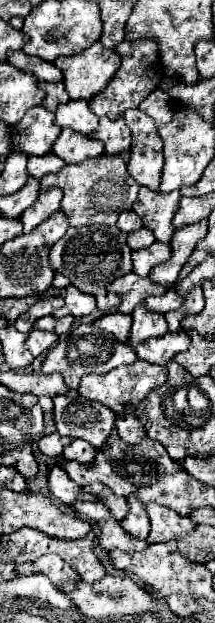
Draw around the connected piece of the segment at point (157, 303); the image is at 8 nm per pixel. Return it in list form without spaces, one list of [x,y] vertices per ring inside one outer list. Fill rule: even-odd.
[[[168,290],[162,296],[148,296],[148,300],[146,300],[146,306],[154,312],[160,312],[160,314],[170,312],[170,310],[178,310],[182,304],[184,304],[184,298],[180,298],[176,290]]]

